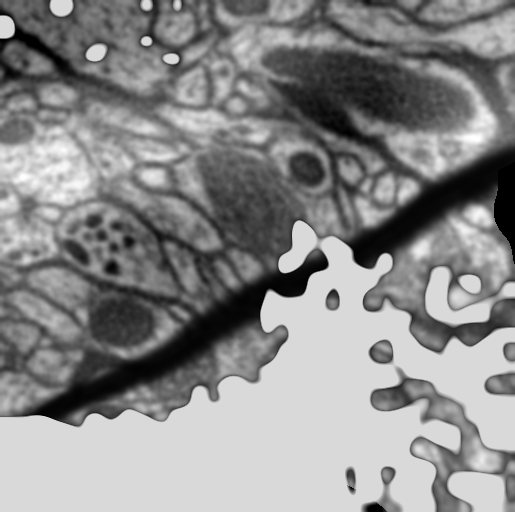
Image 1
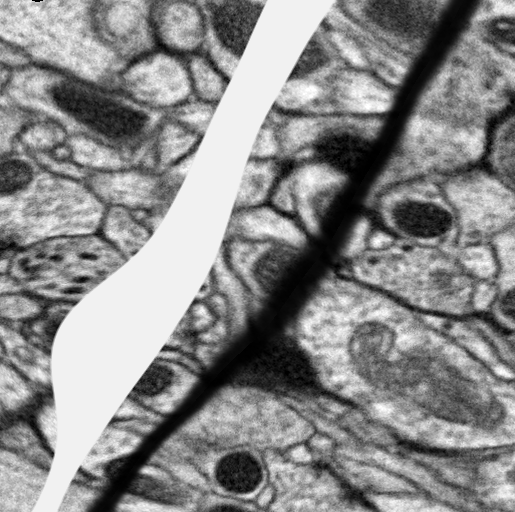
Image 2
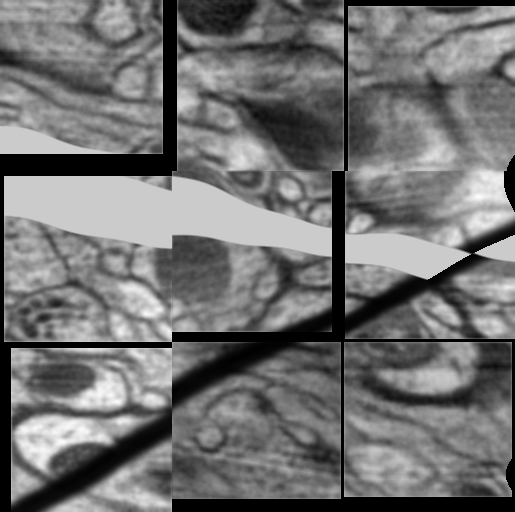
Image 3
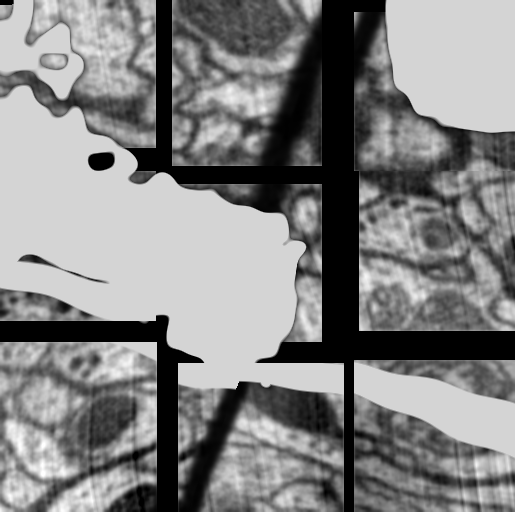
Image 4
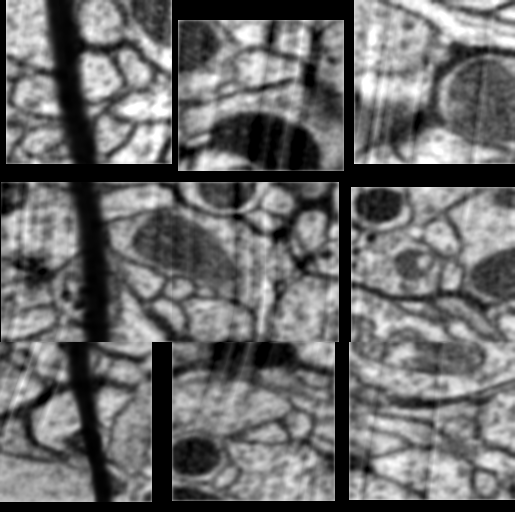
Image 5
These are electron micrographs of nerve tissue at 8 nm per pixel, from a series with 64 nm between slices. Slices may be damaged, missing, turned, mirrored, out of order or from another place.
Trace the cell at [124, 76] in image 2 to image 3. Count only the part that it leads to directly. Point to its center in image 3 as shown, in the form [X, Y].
[116, 21]

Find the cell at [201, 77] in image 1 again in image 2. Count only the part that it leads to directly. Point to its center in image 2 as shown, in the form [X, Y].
[172, 142]

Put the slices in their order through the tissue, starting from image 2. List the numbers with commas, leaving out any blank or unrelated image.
2, 5, 4, 3, 1

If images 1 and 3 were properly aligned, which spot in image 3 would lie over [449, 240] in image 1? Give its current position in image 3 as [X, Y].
[420, 333]

